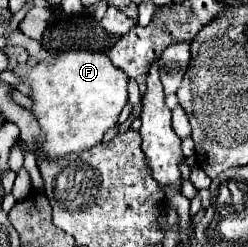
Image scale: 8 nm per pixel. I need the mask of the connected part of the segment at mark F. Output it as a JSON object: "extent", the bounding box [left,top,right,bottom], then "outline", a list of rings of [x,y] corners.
{"extent":[16,52,128,158],"outline":[[[64,52],[52,62],[40,62],[36,66],[20,64],[16,74],[24,76],[34,100],[32,114],[42,126],[44,136],[40,148],[20,142],[22,150],[30,150],[36,156],[42,152],[46,158],[62,158],[70,152],[82,152],[102,142],[102,136],[116,126],[118,114],[128,102],[128,76],[116,68],[106,54],[100,52]]]}

